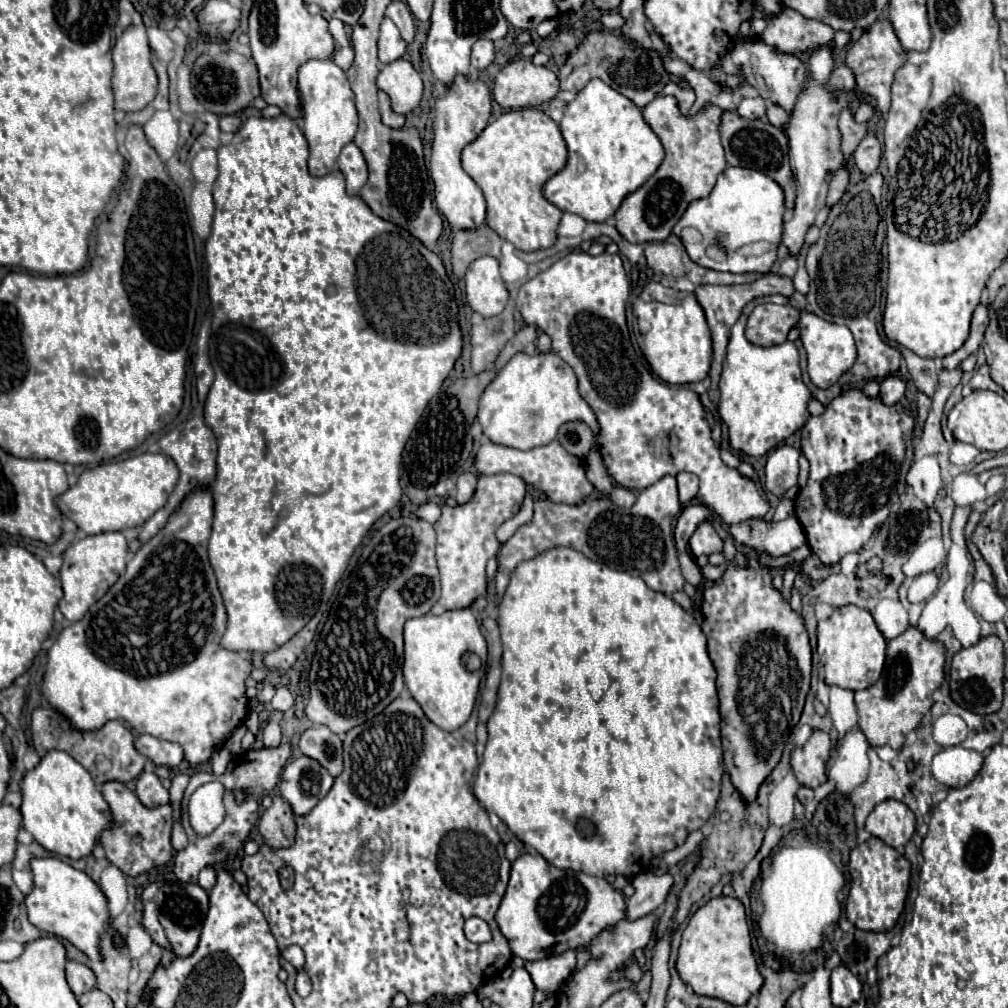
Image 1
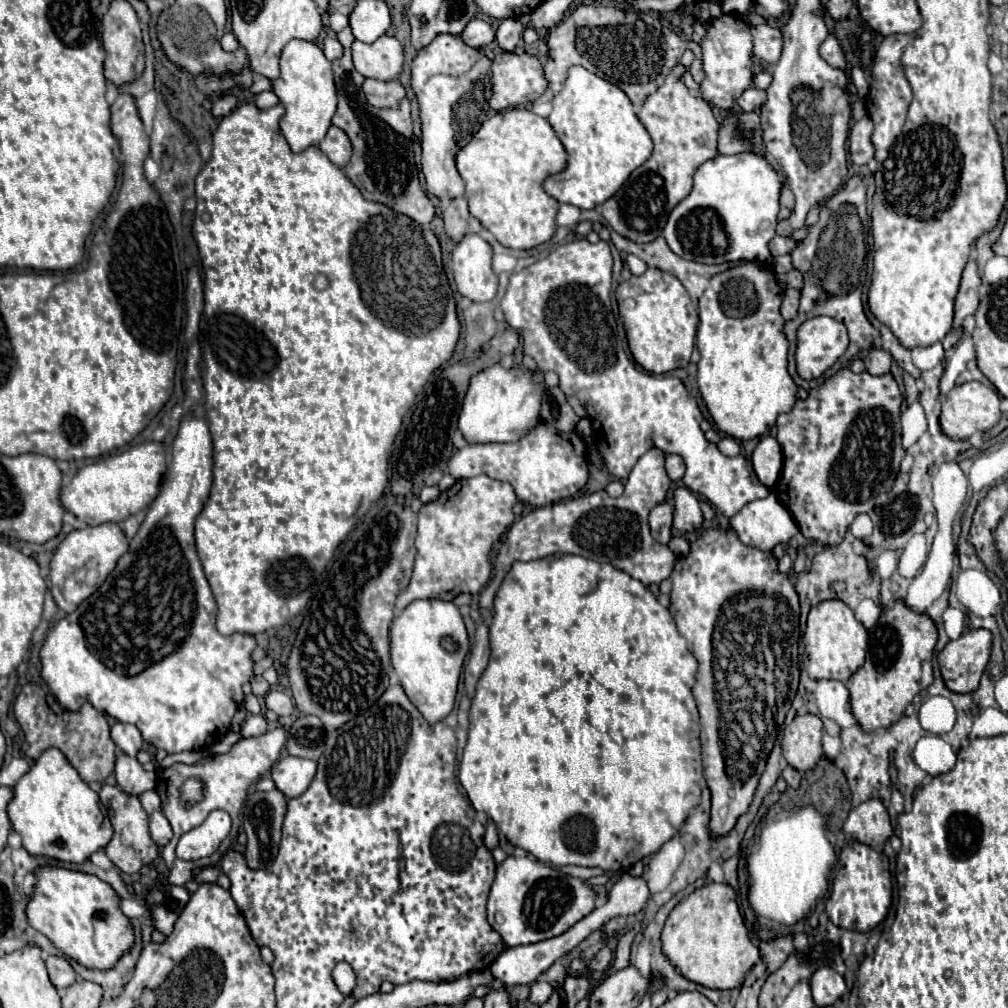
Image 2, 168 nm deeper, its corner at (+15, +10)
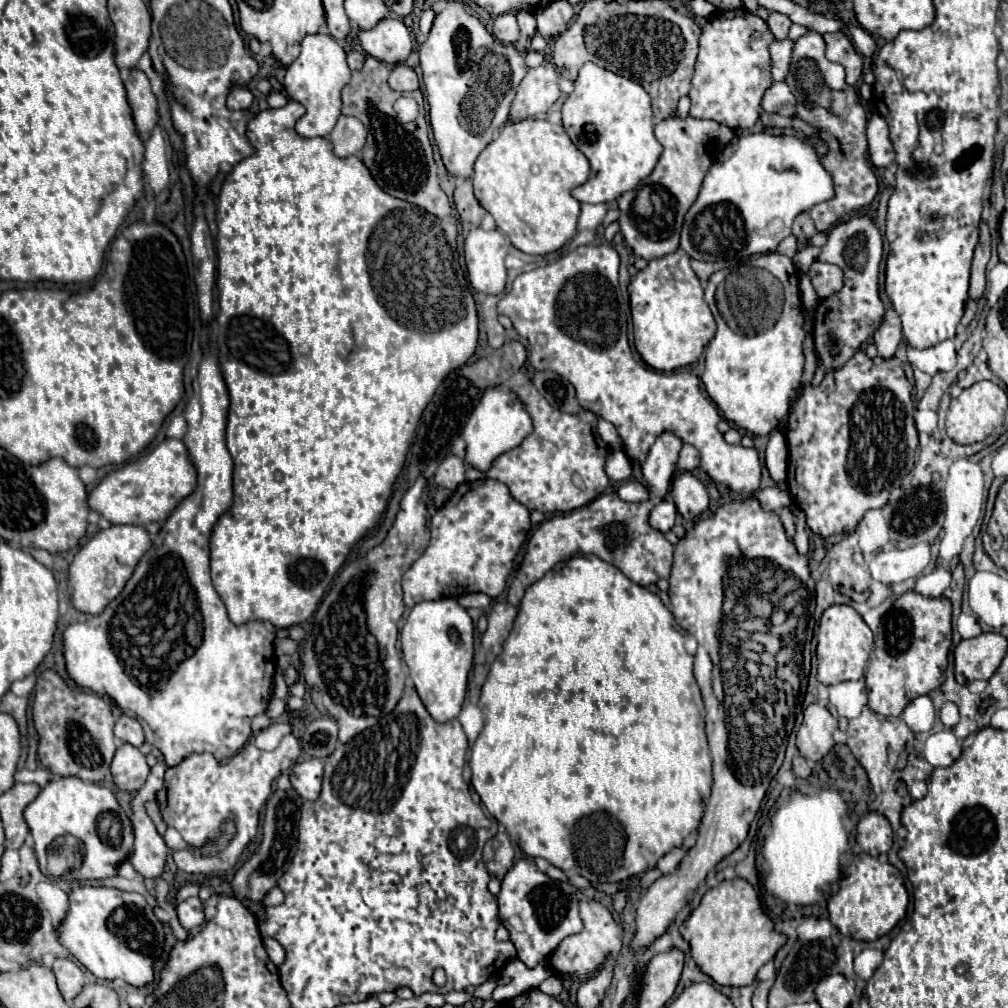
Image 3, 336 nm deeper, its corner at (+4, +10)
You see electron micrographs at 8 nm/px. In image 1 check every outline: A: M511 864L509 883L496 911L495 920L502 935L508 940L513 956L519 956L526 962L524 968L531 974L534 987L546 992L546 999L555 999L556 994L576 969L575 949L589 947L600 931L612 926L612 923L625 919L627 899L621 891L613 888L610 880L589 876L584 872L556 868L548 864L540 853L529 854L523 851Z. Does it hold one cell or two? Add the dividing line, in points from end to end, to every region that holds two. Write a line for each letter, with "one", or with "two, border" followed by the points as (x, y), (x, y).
A: two, border (574, 951), (570, 949), (556, 955), (530, 960), (526, 963)

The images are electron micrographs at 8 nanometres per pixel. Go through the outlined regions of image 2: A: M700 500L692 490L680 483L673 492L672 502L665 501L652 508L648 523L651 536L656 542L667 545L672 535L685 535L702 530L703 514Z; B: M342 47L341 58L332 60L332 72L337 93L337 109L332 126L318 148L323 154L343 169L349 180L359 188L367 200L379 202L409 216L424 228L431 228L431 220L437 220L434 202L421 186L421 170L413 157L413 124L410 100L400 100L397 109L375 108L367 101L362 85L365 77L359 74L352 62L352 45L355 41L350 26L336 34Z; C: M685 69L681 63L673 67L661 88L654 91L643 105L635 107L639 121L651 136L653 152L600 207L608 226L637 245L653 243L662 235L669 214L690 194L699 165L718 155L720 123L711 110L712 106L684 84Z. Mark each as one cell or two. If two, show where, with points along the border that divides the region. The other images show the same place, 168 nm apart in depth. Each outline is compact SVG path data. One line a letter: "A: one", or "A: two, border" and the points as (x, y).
A: two, border (673, 502), (672, 517), (673, 532)
B: two, border (332, 125), (337, 125), (344, 132), (350, 139), (352, 146), (351, 155), (343, 168)
C: one

